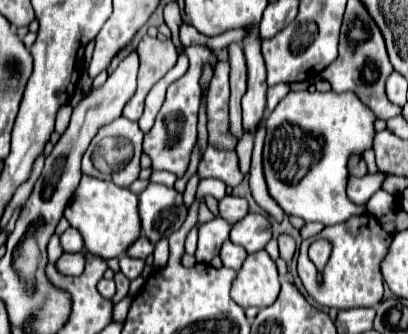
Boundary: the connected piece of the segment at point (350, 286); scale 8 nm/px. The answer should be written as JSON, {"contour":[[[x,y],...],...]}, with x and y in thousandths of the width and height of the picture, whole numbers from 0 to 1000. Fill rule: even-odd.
{"contour":[[[909,641],[860,647],[841,671],[801,677],[777,707],[752,713],[738,725],[733,772],[728,772],[728,820],[752,868],[752,880],[797,922],[880,922],[880,916],[924,916],[939,892],[939,826],[929,808],[929,790],[953,743],[958,701],[949,701],[929,665]],[[797,713],[811,731],[811,766],[792,808],[792,850],[777,850],[777,808],[772,790],[757,778],[752,749],[762,725]]]}

